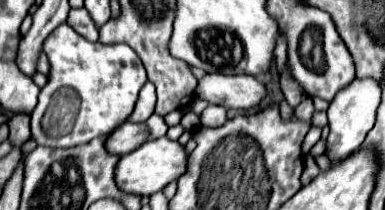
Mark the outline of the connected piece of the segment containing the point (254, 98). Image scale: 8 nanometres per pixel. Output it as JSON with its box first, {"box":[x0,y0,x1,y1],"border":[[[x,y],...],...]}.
{"box":[195,74,265,110],"border":[[[205,74],[197,80],[195,96],[233,110],[249,110],[265,98],[265,86],[249,74]]]}

